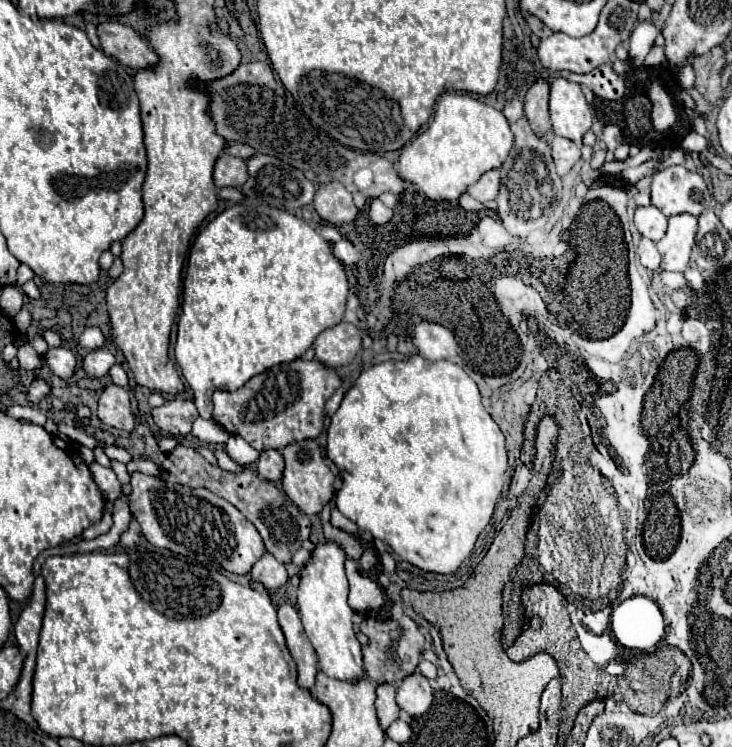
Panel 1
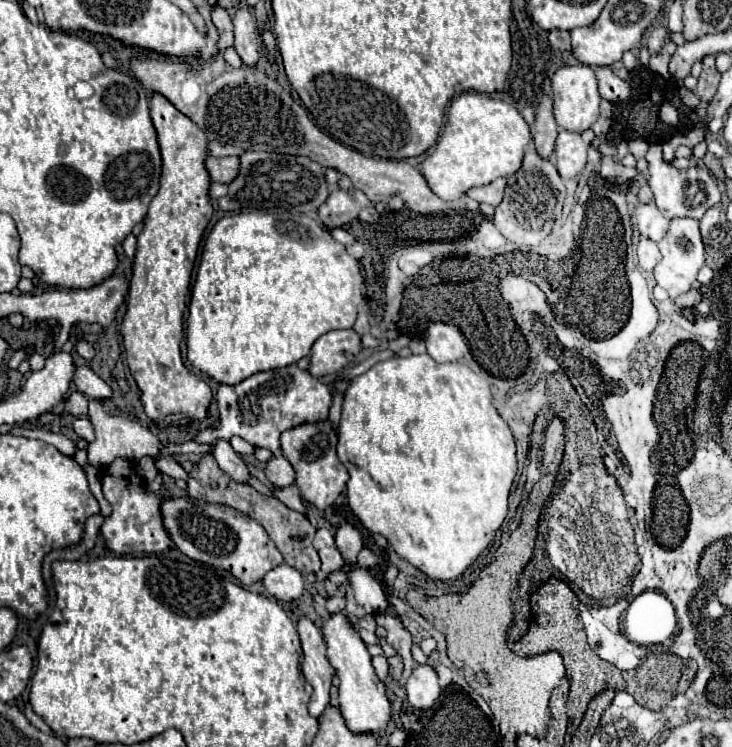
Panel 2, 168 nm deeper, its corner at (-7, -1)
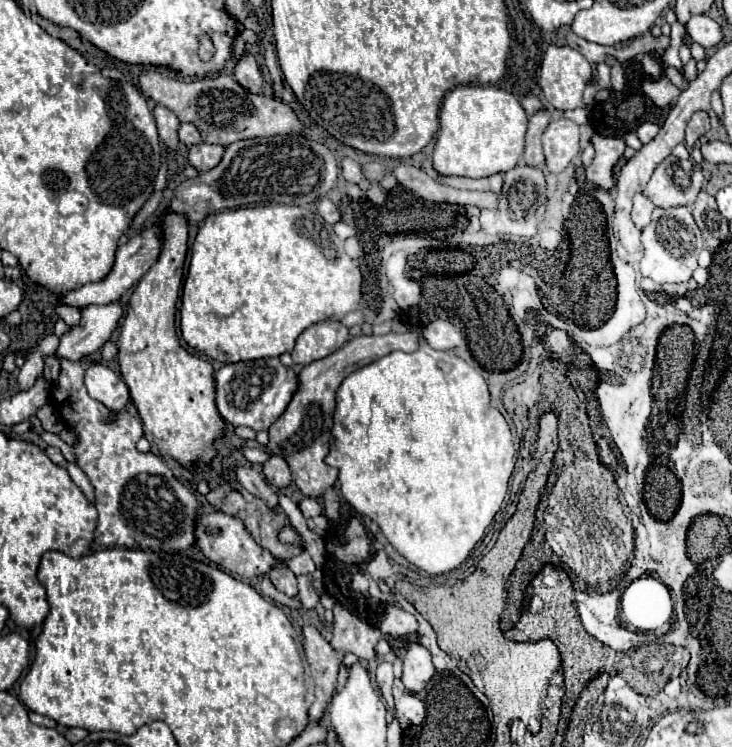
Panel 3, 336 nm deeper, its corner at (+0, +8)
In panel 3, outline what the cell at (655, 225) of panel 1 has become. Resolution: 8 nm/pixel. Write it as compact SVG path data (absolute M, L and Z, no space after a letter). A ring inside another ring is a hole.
M637 194L633 198L633 210L631 210L631 216L633 216L633 222L637 228L645 228L651 220L651 212L653 212L653 202L649 198L645 198L643 194Z

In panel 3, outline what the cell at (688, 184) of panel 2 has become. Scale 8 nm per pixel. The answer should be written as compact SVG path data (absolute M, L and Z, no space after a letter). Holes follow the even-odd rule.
M667 156L657 164L643 194L659 208L689 206L695 202L699 190L703 188L703 174L691 160L679 160Z

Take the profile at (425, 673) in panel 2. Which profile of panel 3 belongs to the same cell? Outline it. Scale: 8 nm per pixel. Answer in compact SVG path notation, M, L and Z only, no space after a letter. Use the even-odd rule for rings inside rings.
M403 638L403 644L405 644L403 684L409 692L421 692L435 674L431 654L419 642L409 642L407 638Z

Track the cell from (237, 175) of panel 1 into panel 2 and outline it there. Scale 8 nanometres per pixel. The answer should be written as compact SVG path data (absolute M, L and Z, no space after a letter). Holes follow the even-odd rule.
M208 157L206 167L212 181L228 185L236 179L236 173L240 171L240 159L238 157Z

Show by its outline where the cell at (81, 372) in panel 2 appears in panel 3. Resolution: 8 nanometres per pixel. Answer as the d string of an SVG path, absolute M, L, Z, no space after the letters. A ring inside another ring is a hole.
M95 364L85 372L85 386L89 396L105 404L109 410L121 410L131 402L127 384L105 364Z

